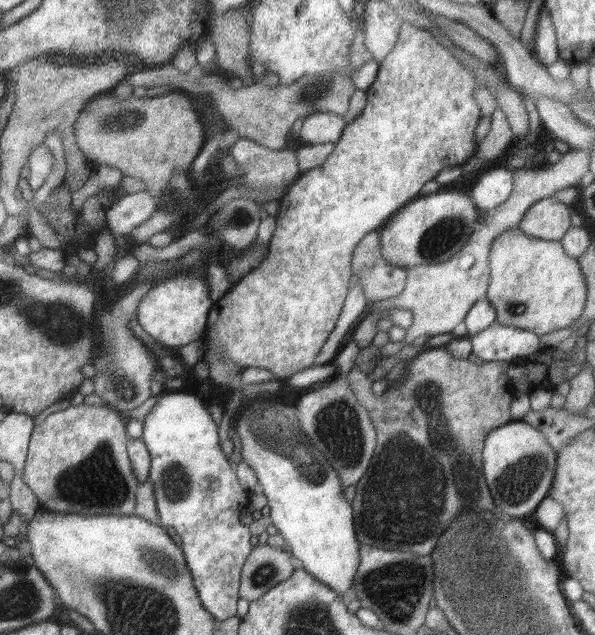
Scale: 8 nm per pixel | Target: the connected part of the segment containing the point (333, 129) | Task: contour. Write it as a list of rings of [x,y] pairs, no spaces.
[[[313,113],[304,118],[299,138],[307,144],[339,142],[348,123],[343,116],[332,113]]]

